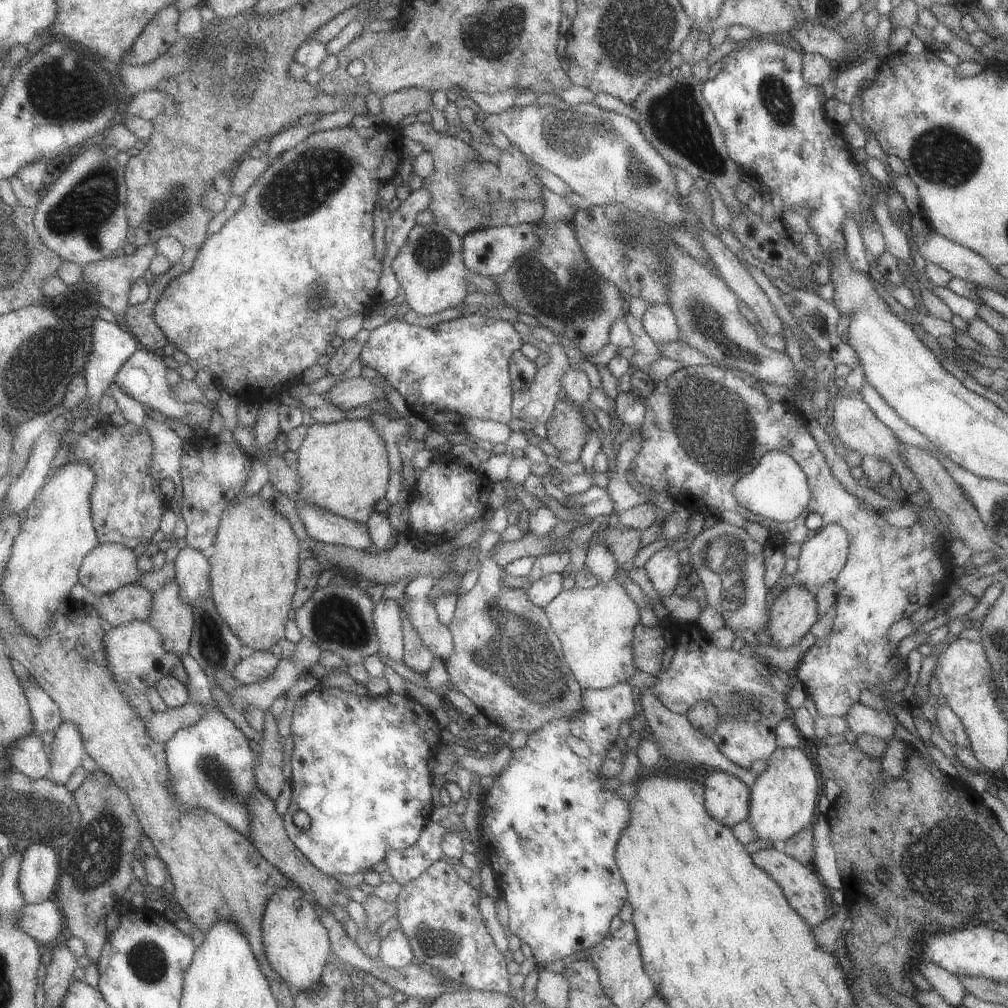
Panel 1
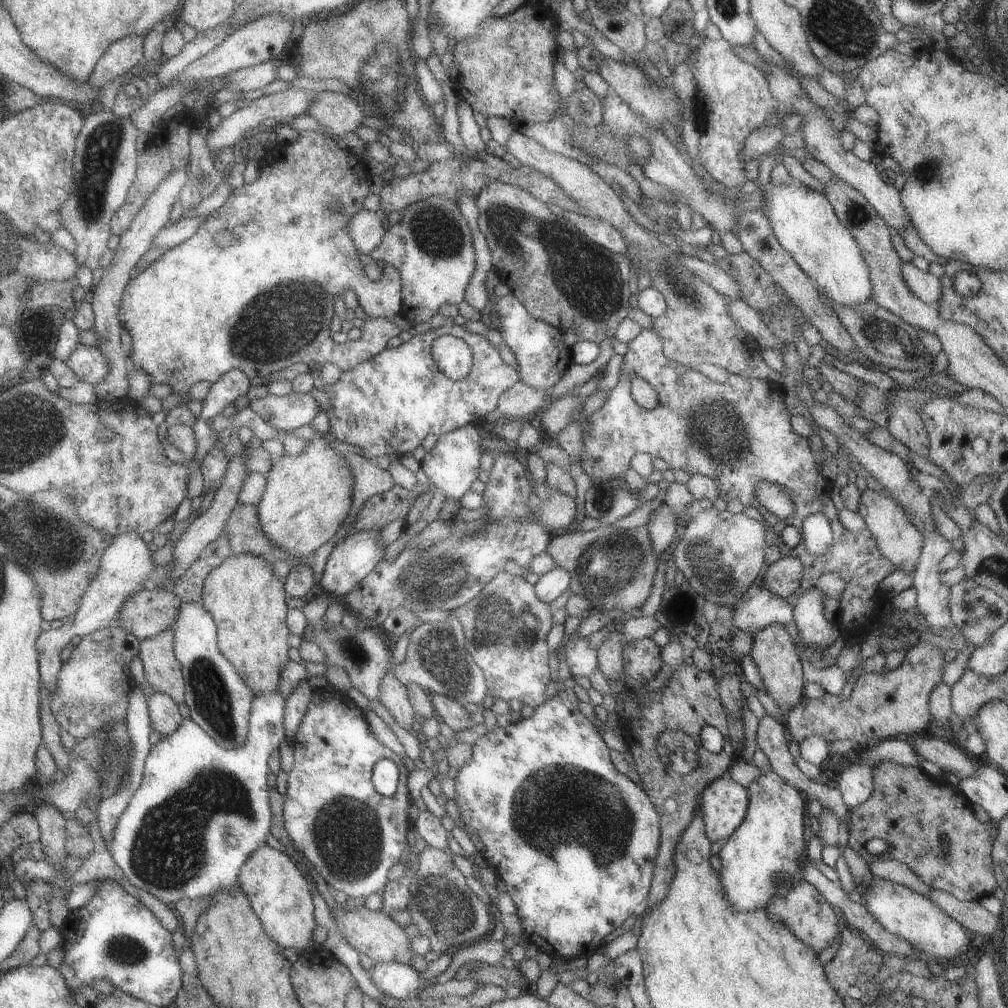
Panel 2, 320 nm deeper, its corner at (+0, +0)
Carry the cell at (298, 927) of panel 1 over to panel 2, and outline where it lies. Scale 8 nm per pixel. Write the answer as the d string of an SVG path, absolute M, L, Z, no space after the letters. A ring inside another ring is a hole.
M266 843L253 850L247 860L239 868L239 886L263 931L280 948L295 950L297 954L302 951L310 952L318 949L313 937L313 928L317 924L313 916L313 902L307 880L301 871L289 859L286 853L274 850Z

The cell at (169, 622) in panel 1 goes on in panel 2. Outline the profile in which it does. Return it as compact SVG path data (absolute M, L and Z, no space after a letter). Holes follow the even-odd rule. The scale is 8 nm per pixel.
M167 628L157 636L141 639L138 658L151 690L167 694L178 705L184 702L184 683L181 664L173 656L173 636L174 630Z

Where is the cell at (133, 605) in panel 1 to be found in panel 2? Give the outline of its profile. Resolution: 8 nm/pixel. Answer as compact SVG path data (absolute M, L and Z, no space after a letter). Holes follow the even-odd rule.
M145 588L122 604L118 626L135 638L147 639L174 627L180 601L171 591Z

